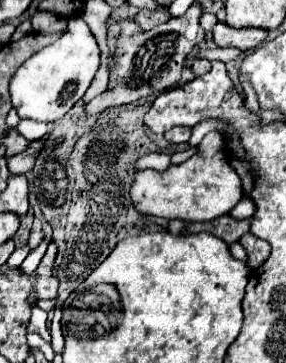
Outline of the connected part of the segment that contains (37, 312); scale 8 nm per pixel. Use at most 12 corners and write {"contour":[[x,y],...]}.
{"contour":[[35,292],[29,298],[31,318],[27,332],[51,342],[48,313],[37,306]]}

